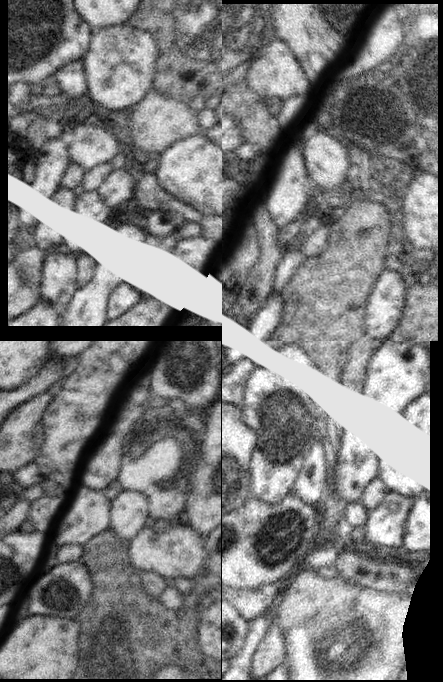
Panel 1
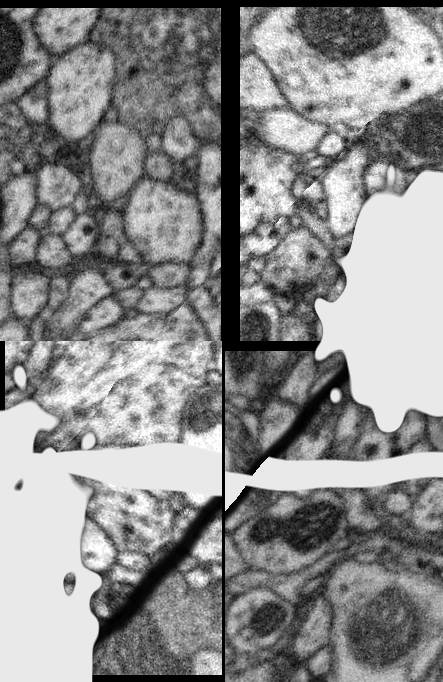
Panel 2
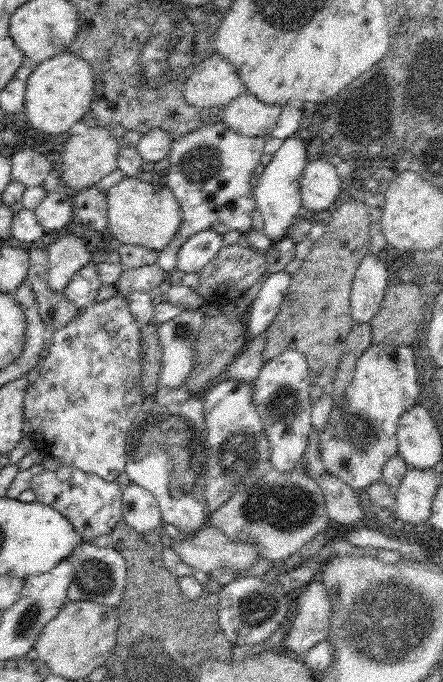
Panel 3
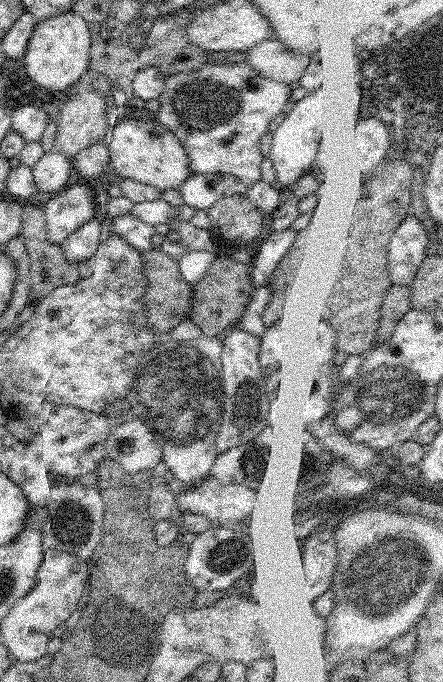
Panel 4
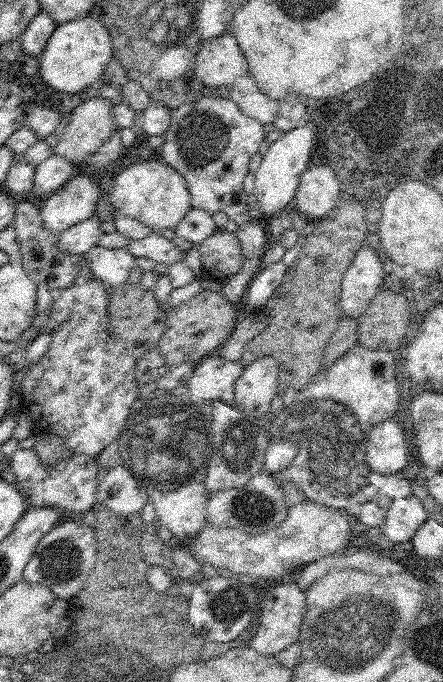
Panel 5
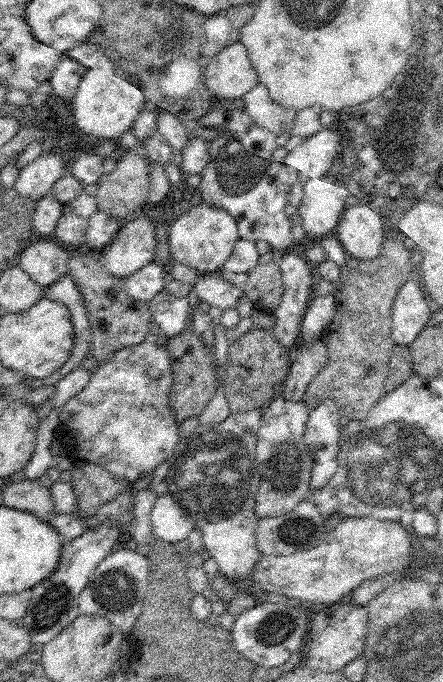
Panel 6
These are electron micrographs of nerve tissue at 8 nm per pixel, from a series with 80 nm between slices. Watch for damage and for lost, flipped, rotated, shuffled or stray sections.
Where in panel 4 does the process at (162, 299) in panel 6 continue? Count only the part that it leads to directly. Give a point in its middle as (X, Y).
(137, 234)

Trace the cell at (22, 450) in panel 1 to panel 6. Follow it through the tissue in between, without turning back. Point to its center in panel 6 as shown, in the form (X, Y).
(8, 432)

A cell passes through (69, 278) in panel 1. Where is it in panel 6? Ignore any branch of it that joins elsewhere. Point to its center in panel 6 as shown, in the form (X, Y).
(45, 263)

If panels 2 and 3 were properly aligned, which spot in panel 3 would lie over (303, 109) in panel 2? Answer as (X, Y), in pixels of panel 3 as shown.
(260, 90)

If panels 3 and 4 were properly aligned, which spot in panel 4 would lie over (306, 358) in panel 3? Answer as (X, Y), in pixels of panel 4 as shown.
(336, 325)

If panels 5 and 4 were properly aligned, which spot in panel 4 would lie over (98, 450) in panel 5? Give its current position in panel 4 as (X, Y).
(98, 404)

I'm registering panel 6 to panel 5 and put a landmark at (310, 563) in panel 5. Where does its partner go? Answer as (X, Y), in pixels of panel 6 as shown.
(364, 576)

